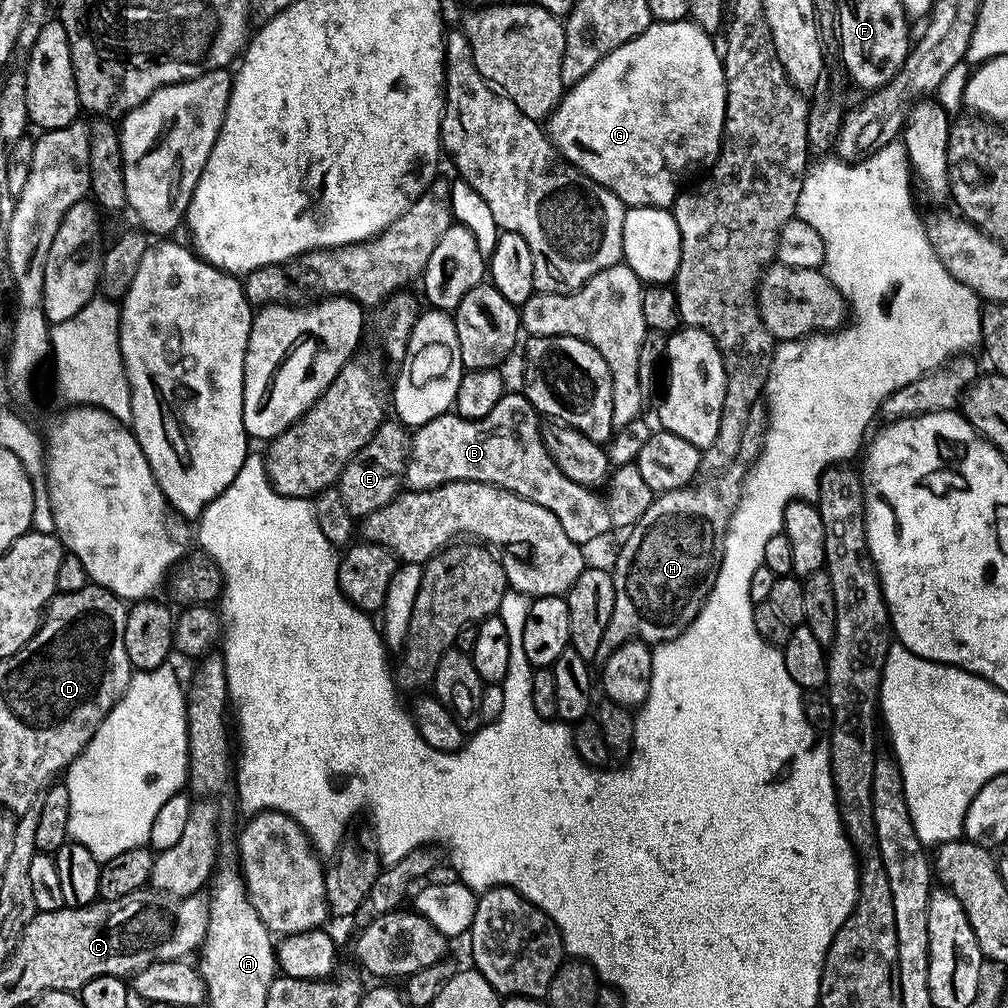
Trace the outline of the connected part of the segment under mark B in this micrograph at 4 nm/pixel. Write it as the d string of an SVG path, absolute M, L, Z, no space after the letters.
M509 391L498 402L498 406L494 406L494 410L490 410L490 414L486 414L486 418L481 420L467 420L455 414L445 414L415 429L410 436L411 455L408 458L403 483L413 492L423 492L459 480L486 482L505 488L518 493L530 502L538 502L538 506L546 506L546 510L550 510L550 514L554 514L558 522L562 522L562 530L566 530L572 541L581 546L588 546L591 540L606 535L615 520L617 526L624 528L623 530L631 529L632 525L638 522L638 518L642 518L642 514L650 510L654 499L654 493L650 490L650 486L646 486L646 481L642 479L642 474L636 469L635 463L619 465L611 473L606 484L608 500L604 496L599 496L601 494L599 491L582 486L578 482L570 482L570 478L562 474L562 470L558 468L542 442L541 417L528 401L528 397L519 391L516 392Z

